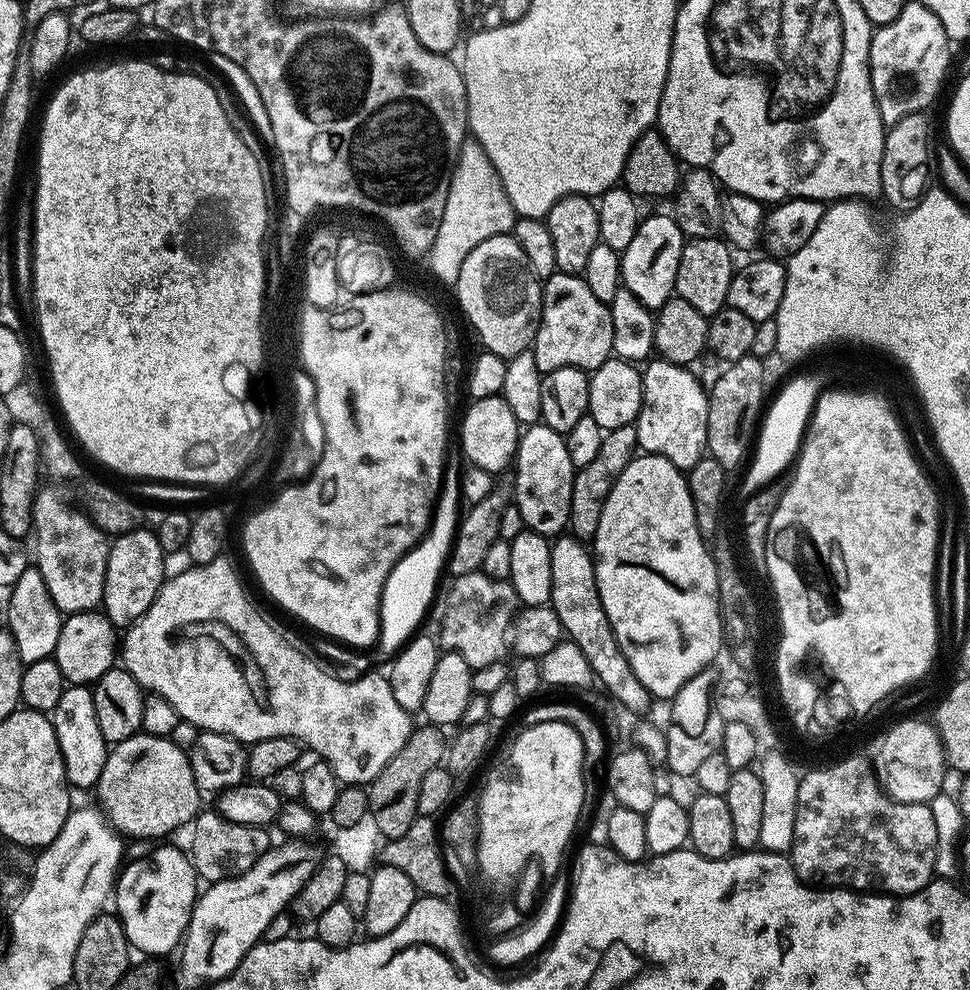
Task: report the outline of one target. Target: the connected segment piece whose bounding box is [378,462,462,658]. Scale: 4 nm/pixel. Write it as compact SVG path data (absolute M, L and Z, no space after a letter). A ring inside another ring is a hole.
M445 463L444 478L440 485L440 495L432 513L432 523L428 531L415 546L401 558L390 570L384 583L384 593L380 603L380 639L378 649L385 658L391 658L412 639L416 628L424 620L432 599L436 596L436 583L440 572L445 571L448 553L456 539L456 530L462 515L462 497L460 495L461 465ZM416 628L416 629L415 629Z

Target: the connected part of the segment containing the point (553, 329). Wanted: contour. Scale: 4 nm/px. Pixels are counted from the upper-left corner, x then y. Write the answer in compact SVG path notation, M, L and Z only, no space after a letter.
M557 271L543 281L544 305L540 315L540 325L536 331L535 341L530 349L538 362L538 370L541 374L559 368L582 368L591 370L602 366L613 355L612 343L614 342L614 322L612 321L612 309L603 304L597 296L586 286L583 275L572 276L569 272Z

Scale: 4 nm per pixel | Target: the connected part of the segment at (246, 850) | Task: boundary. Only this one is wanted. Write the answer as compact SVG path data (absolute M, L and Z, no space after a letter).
M215 810L201 811L200 815L190 825L192 831L192 852L190 859L196 867L196 875L201 881L215 882L229 880L240 876L262 858L262 854L270 847L268 828L242 826L238 822L230 822L225 816Z

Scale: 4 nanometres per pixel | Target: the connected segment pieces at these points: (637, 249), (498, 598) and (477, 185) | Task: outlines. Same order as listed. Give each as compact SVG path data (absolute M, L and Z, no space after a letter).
M648 216L641 219L638 234L630 241L630 246L620 253L620 279L623 287L638 298L647 308L659 310L676 291L678 262L682 262L682 250L686 237L675 219L668 216Z
M483 570L457 576L451 583L444 596L444 613L440 616L438 643L441 649L462 654L462 658L466 658L474 670L501 663L505 659L503 656L510 652L510 629L518 611L514 586L508 580L490 578Z
M465 139L450 182L446 210L438 226L438 238L434 238L434 246L428 251L429 273L435 279L437 276L442 283L455 286L458 270L462 270L462 262L466 262L466 254L470 254L474 246L486 242L486 238L509 235L517 219L510 198L498 178L498 170L494 170L490 158L486 158L486 150L482 150L477 140Z

